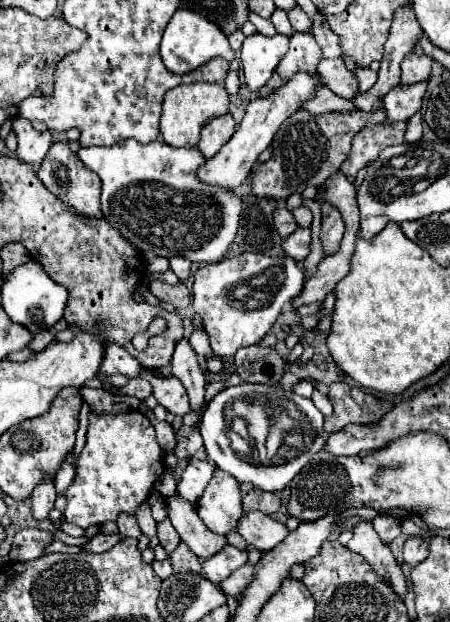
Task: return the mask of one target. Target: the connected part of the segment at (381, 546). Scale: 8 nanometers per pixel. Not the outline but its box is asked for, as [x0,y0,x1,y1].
[347,521,405,599]

